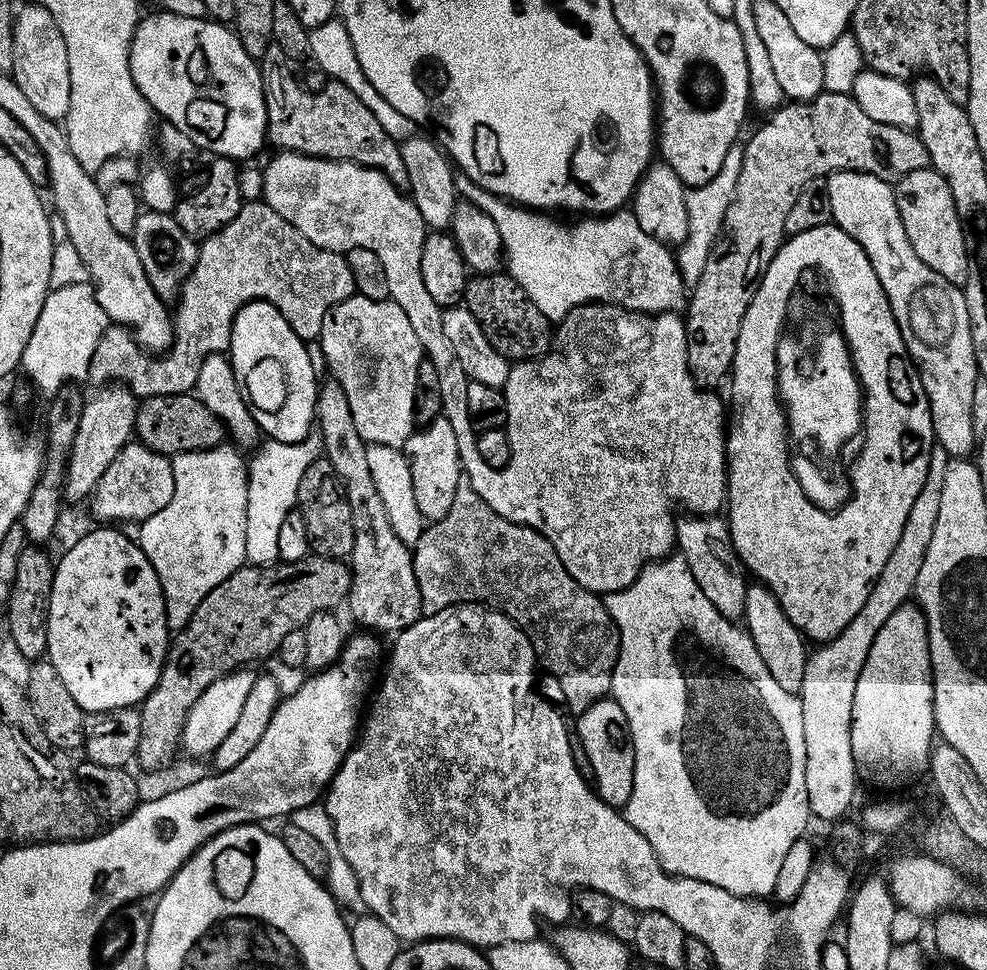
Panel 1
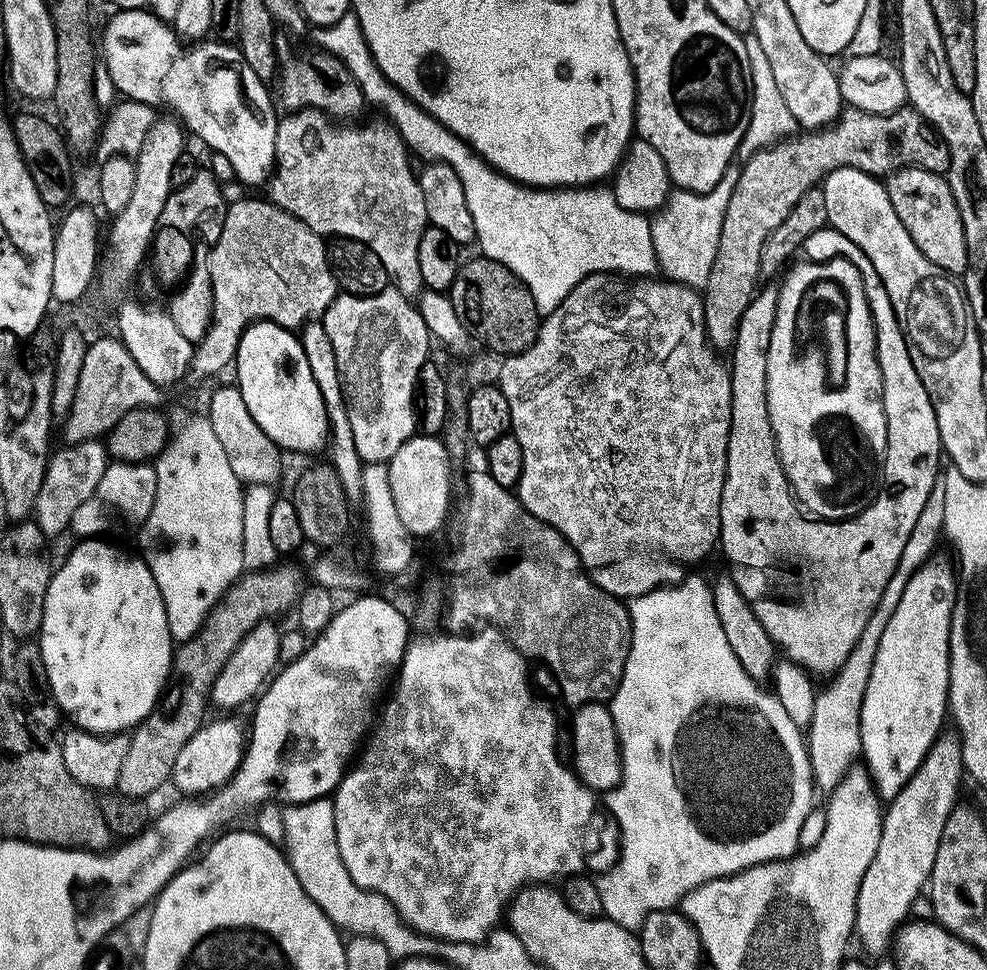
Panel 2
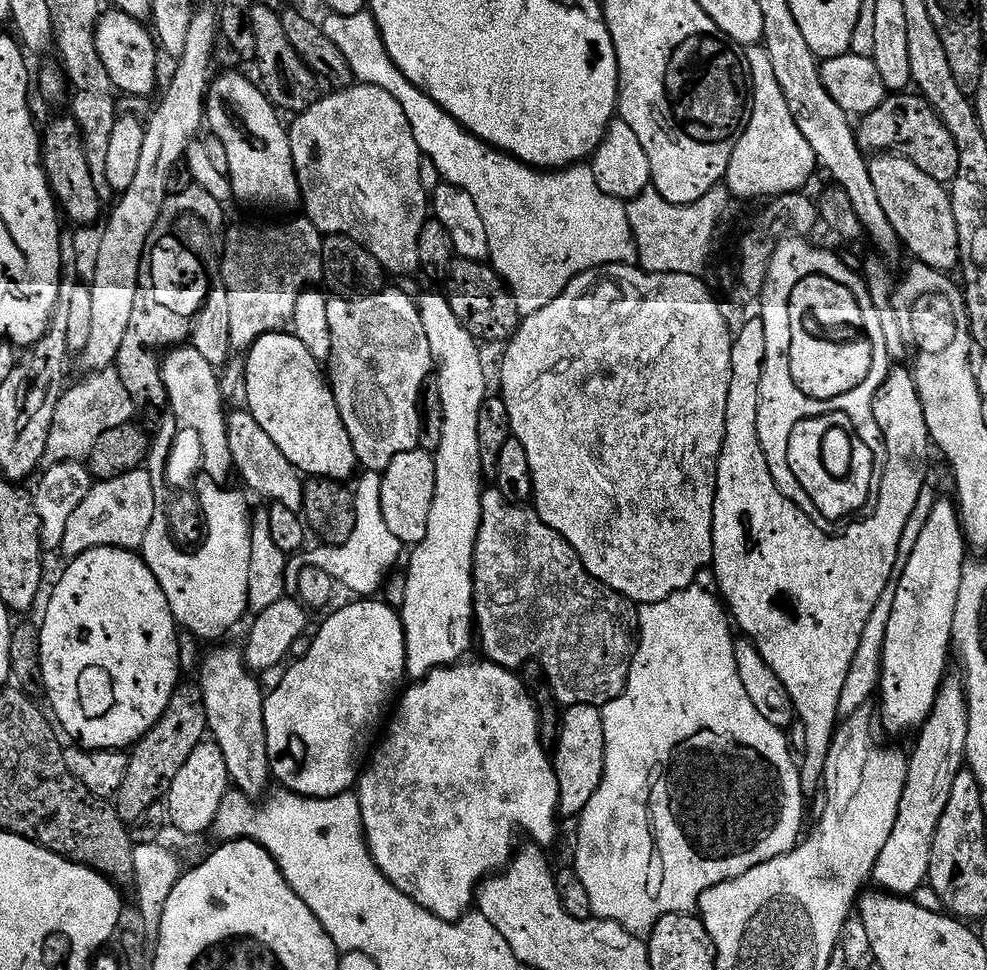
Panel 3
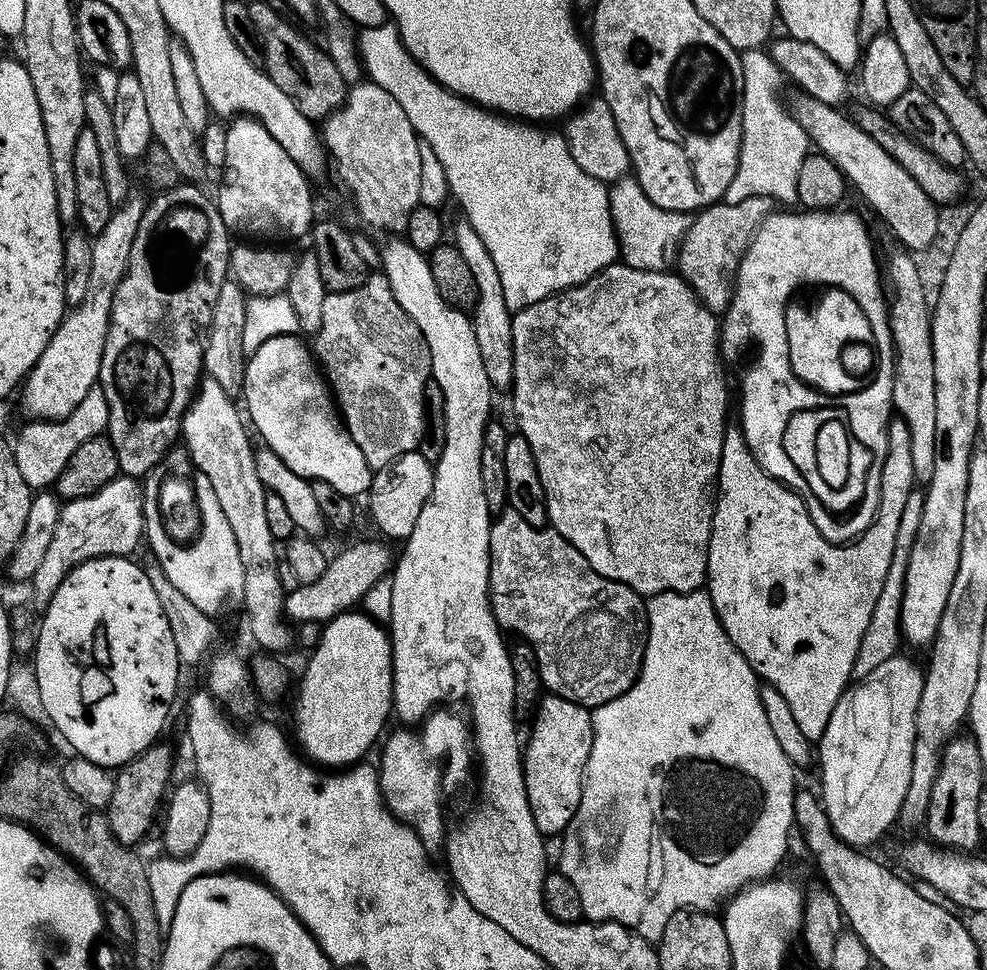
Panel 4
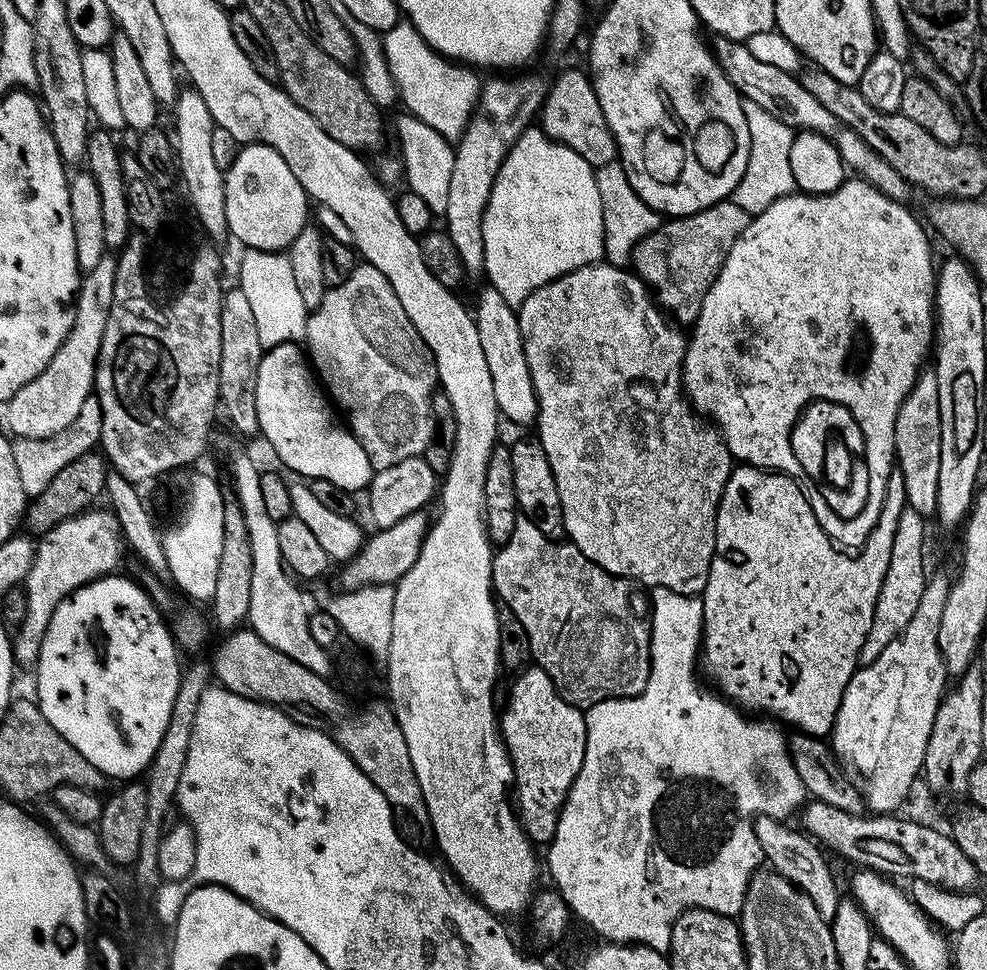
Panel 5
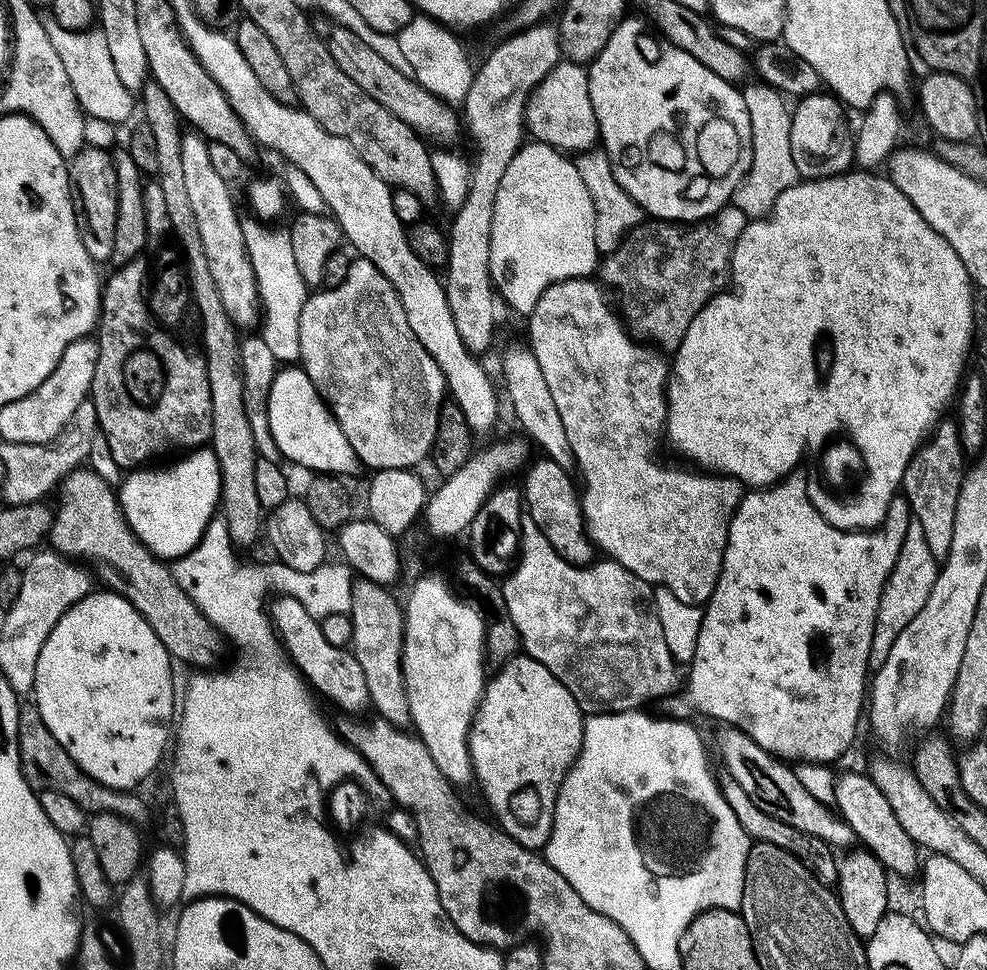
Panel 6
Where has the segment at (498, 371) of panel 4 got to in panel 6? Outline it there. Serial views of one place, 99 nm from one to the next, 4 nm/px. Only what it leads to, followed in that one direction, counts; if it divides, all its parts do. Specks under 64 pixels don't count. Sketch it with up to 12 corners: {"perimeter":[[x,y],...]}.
{"perimeter":[[512,340],[500,356],[502,392],[524,433],[573,467],[562,418],[538,358]]}

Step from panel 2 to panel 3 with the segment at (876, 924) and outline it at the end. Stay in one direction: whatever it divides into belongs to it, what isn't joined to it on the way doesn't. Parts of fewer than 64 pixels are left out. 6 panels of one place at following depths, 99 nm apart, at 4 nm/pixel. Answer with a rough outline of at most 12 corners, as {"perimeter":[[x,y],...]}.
{"perimeter":[[945,675],[918,725],[894,826],[871,883],[912,894],[954,774],[968,699]]}

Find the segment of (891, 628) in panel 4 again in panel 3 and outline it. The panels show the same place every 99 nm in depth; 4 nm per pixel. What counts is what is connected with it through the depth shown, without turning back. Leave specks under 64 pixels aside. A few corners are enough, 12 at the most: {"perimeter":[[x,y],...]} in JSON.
{"perimeter":[[926,488],[902,530],[894,567],[859,635],[839,695],[853,715],[875,693],[895,591],[938,499]]}

